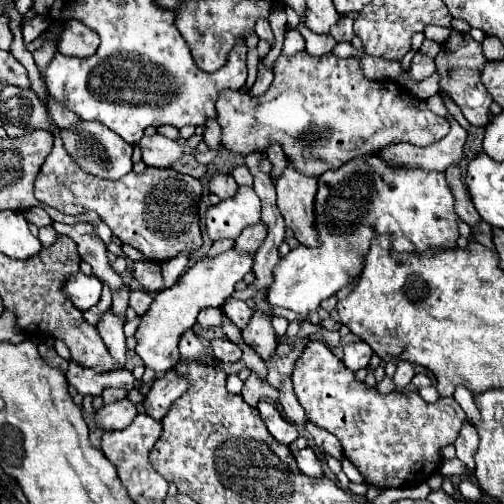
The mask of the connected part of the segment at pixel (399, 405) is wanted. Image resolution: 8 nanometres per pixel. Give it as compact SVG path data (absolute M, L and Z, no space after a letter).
M308 342L302 358L294 366L292 382L296 398L306 410L308 420L318 428L332 432L340 440L344 456L358 468L368 484L378 488L400 488L426 482L432 474L436 474L442 462L442 448L456 442L462 422L466 420L464 410L454 398L438 398L434 404L428 404L416 390L396 390L390 394L380 394L376 388L358 382L354 372L350 372L324 342Z

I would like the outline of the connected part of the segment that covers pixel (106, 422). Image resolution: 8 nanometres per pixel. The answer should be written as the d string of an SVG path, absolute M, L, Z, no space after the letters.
M120 400L120 402L112 402L112 404L104 404L100 408L100 412L96 412L94 422L98 426L98 430L106 432L106 430L124 430L126 426L130 426L130 422L136 418L138 410L130 400Z

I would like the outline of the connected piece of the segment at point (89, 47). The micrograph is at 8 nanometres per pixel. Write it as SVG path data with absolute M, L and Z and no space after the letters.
M70 20L64 24L60 42L58 42L58 52L66 56L78 56L78 58L88 58L96 54L100 46L100 36L80 20Z

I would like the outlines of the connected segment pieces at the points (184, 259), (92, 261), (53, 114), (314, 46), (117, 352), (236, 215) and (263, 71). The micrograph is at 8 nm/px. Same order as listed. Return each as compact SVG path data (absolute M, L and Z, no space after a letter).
M182 252L182 254L174 256L174 260L168 260L168 262L162 264L162 274L164 274L164 284L166 284L166 286L174 286L174 284L178 282L178 278L180 278L180 274L186 270L190 258L192 258L190 252L188 252L188 254Z
M54 222L52 226L54 226L54 230L58 234L66 234L78 244L78 252L80 252L82 260L92 266L94 276L100 282L110 286L112 294L118 292L120 288L124 288L122 276L118 272L114 272L112 266L110 266L106 244L102 244L102 240L96 236L96 228L90 222L72 224L72 226L70 224L62 224L62 222Z
M48 98L48 104L50 104L50 118L54 120L54 124L58 124L58 128L62 130L76 128L80 118L74 112L70 112L68 108L62 108L62 104L58 104L54 98Z
M298 26L298 30L302 32L302 36L306 38L306 52L310 56L324 56L330 54L332 48L336 46L336 40L330 34L314 34L310 32L306 26Z
M108 310L102 316L102 320L98 322L98 326L96 326L98 332L100 332L100 336L102 336L102 340L106 342L108 350L110 350L112 358L120 364L120 368L124 368L124 364L126 364L126 352L128 352L122 326L124 326L124 322L118 316L114 316L112 310Z
M240 186L236 196L210 206L206 212L206 230L212 240L236 238L242 228L260 220L260 198L252 186Z
M260 62L258 66L258 78L254 82L254 86L250 88L250 96L262 96L270 86L272 86L272 80L274 80L274 72L270 68L264 66L264 62Z

